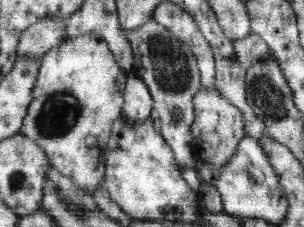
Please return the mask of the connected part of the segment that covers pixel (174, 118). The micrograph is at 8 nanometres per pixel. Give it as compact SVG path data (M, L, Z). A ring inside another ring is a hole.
M153 18L135 30L123 29L123 33L127 35L136 56L136 69L130 73L143 79L150 90L154 103L150 119L159 124L160 135L173 150L179 169L194 168L198 158L191 149L191 140L194 139L191 133L191 124L194 123L193 100L203 87L192 47Z

